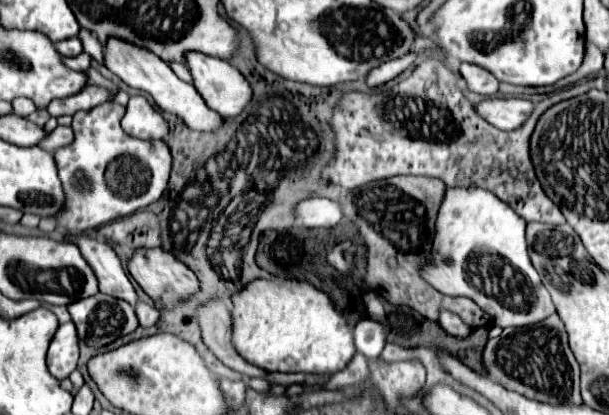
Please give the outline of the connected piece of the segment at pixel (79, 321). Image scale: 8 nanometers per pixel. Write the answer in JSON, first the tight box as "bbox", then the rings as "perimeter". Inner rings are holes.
{"bbox":[67,292,139,350],"perimeter":[[[101,292],[95,294],[95,296],[89,296],[89,298],[77,300],[77,302],[69,304],[67,308],[69,308],[71,320],[73,320],[75,328],[77,328],[79,340],[83,340],[87,346],[97,348],[97,350],[113,344],[121,336],[127,336],[127,334],[135,332],[137,326],[139,326],[135,310],[131,306],[127,306],[125,300],[117,300],[117,298],[101,294]]]}

